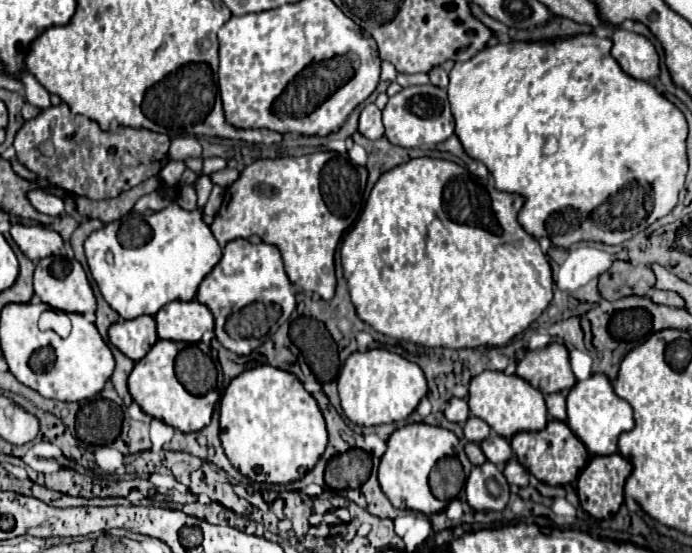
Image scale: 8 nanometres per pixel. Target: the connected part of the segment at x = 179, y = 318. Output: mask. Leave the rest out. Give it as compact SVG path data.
M173 301L165 305L157 315L159 339L199 343L205 331L213 329L211 311L199 301Z

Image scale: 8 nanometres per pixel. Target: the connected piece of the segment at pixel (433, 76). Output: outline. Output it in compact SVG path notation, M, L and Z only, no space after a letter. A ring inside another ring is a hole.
M433 67L431 71L429 71L429 79L431 79L431 83L433 85L437 85L437 87L447 87L447 83L449 83L449 77L447 77L447 71L443 69L443 67Z

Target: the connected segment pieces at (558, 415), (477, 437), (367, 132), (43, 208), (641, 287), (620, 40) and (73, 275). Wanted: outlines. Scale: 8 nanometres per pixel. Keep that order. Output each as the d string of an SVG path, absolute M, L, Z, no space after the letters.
M551 393L547 395L547 409L549 409L549 417L551 419L559 419L565 421L567 413L565 413L565 395L563 393Z
M469 417L463 429L465 429L465 439L471 443L481 443L491 433L489 425L485 421L481 421L479 417Z
M375 103L365 105L359 119L359 133L363 133L369 139L383 137L383 123L381 123L381 111L375 107Z
M33 189L29 191L29 199L33 203L33 207L45 215L51 215L51 217L59 217L65 213L65 201L61 197L55 197L55 195L49 195L41 189Z
M615 261L599 277L599 293L607 301L615 301L629 295L647 297L653 285L655 285L653 271L645 265L635 265L629 261Z
M617 27L611 41L611 53L627 75L641 81L649 81L659 75L659 55L647 37Z
M47 257L41 259L35 269L35 295L47 303L55 311L63 313L95 313L97 301L93 295L93 289L89 285L89 279L77 259L67 257Z

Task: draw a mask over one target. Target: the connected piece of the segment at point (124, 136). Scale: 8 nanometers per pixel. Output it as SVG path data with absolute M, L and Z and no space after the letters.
M65 103L59 107L49 107L35 119L27 121L17 131L13 147L17 151L17 161L31 173L89 199L117 197L141 181L159 175L159 171L169 161L167 135L131 127L115 127L111 131L103 131L95 121L87 117L83 117L83 123L77 123Z

